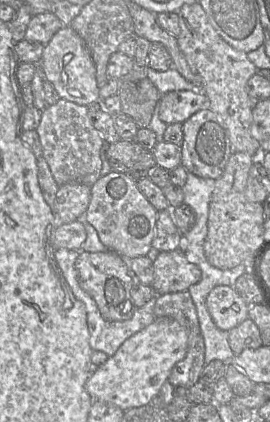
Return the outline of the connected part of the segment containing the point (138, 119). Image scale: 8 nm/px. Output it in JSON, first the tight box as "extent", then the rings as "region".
{"extent":[118,80,162,128],"region":[[[120,80],[118,95],[122,113],[130,116],[139,128],[148,128],[162,96],[151,80]]]}

